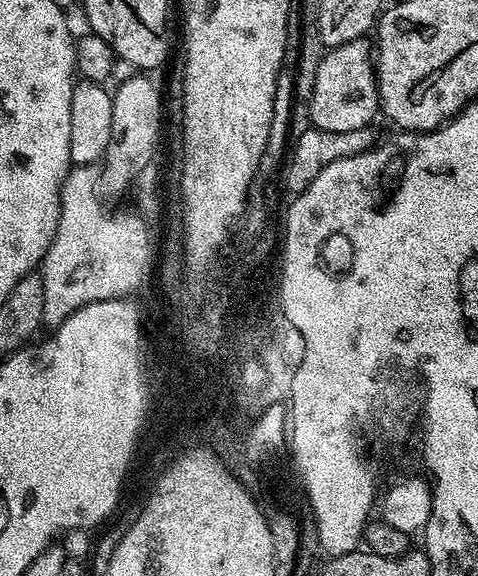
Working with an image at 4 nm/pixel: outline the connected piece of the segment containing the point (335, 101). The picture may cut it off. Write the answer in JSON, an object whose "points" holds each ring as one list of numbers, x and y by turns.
{"points":[[362,37,353,41,347,41,347,45,339,45,338,47,330,47,324,52,325,56,321,59,321,64,317,67,317,72,313,75,313,96,309,99,309,120,308,122,314,127,330,131,331,133,347,133,351,129,363,129,370,126,374,121,373,118,378,118,379,115,379,100,377,97,377,77,375,74,375,51,371,46,368,38]]}

